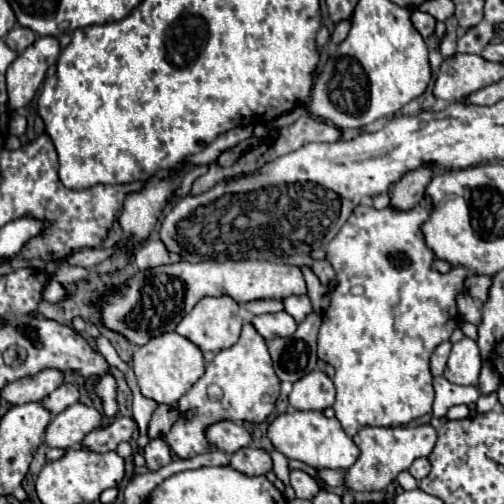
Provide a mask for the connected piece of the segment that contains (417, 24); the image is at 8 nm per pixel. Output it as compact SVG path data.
M414 9L414 11L412 11L412 25L414 25L414 29L416 29L424 39L426 39L428 35L434 33L436 19L434 19L432 15L420 11L420 9Z

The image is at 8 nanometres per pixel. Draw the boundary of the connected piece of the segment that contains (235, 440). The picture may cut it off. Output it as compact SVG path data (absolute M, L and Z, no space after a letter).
M220 421L220 423L214 423L212 427L208 427L206 439L212 447L226 451L226 453L234 453L242 447L252 445L252 437L250 437L248 429L240 423L232 423L232 421Z

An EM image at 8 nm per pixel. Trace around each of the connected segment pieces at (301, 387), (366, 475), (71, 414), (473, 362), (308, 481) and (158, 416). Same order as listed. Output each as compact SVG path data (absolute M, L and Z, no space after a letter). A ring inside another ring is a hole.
M312 371L294 383L288 397L290 405L300 411L324 411L334 403L334 383L322 371Z
M426 423L418 427L366 427L354 437L354 443L360 447L360 459L348 469L346 473L346 487L354 491L368 491L368 489L384 489L394 477L412 465L418 457L428 457L436 445L438 433L436 429Z
M74 403L56 417L46 427L44 443L48 447L62 447L72 449L78 447L90 431L100 427L102 415L94 407L86 407L82 403Z
M464 337L452 345L444 377L456 385L476 385L480 367L482 367L482 361L480 361L476 341L470 337Z
M300 469L290 471L290 485L298 499L312 499L320 491L318 483L306 471L300 471Z
M158 405L156 411L152 413L152 419L148 423L148 429L146 429L146 435L150 439L160 439L164 437L172 423L176 421L176 407L168 407L168 405Z

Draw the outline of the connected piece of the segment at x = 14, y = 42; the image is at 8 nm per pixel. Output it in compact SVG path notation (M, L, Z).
M14 27L8 35L6 35L6 43L8 47L12 47L14 51L22 53L26 47L30 47L32 43L36 41L36 33L34 31L28 31L26 27Z

